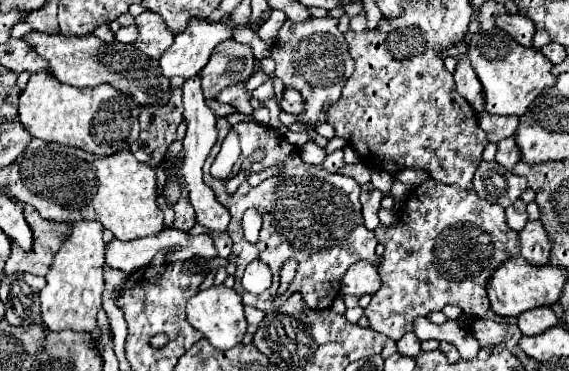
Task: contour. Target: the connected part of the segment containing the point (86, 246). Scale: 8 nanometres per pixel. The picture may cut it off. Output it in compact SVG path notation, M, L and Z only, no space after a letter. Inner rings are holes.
M78 221L72 223L70 235L62 241L62 247L52 259L50 271L46 273L46 287L40 291L40 307L42 307L42 323L50 331L74 329L88 331L94 335L98 343L96 329L96 313L100 309L100 295L104 291L102 281L102 265L104 265L104 227L98 221Z

